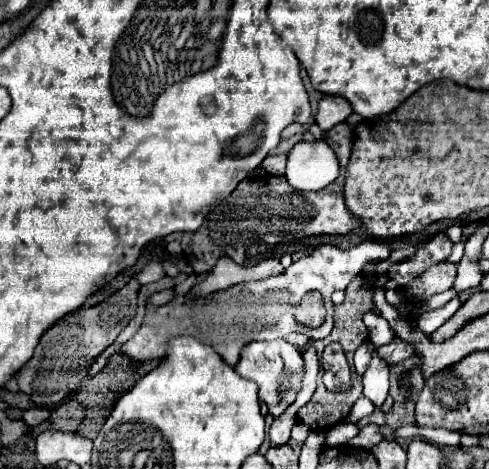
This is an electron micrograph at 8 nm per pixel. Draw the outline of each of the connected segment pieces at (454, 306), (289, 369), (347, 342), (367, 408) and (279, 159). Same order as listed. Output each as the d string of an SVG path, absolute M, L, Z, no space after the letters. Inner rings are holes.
M452 298L444 308L438 308L438 310L432 310L432 312L424 312L422 316L418 316L418 328L430 336L434 330L438 330L446 320L452 318L452 314L462 306L460 298Z
M272 340L272 342L252 342L244 346L242 358L234 368L242 378L252 380L258 384L258 394L266 402L268 412L272 418L280 416L294 400L302 384L304 376L304 362L300 354L300 346L292 346L286 340Z
M358 276L352 280L346 288L346 300L336 306L338 316L334 318L334 332L328 340L334 338L334 342L340 342L348 362L352 362L356 348L368 340L368 328L362 322L362 314L368 310L374 310L374 290L382 288L386 290L388 278L372 276L362 278Z
M362 396L360 400L356 400L356 404L352 406L350 414L342 420L342 424L356 424L356 422L364 420L366 416L370 416L370 414L374 412L374 408L376 408L376 406L374 406L370 400L366 400L366 398Z
M280 154L280 156L268 156L268 158L262 162L262 168L264 168L268 174L282 176L282 174L284 174L284 166L286 166L286 160L288 160L288 154Z

